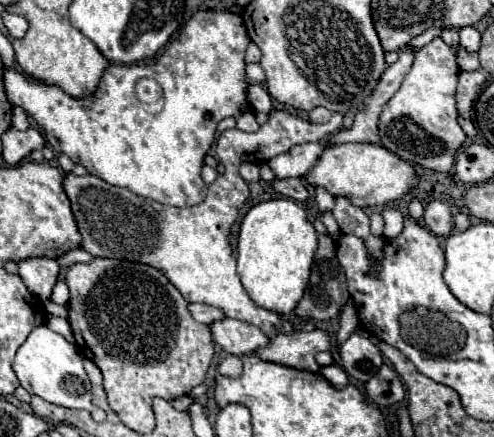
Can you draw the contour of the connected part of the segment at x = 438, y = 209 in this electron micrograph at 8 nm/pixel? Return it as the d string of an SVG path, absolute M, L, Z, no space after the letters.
M433 200L427 204L425 214L423 214L423 222L435 236L449 236L449 232L453 228L451 210L441 200Z

